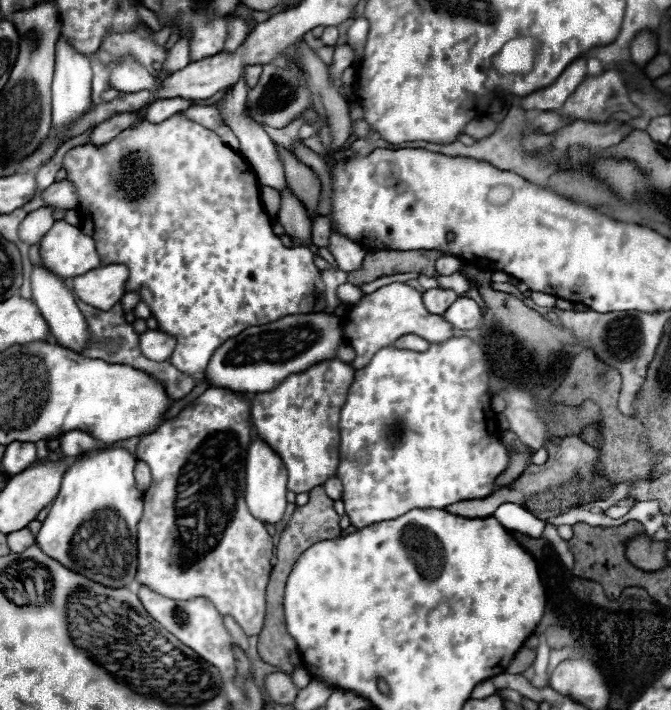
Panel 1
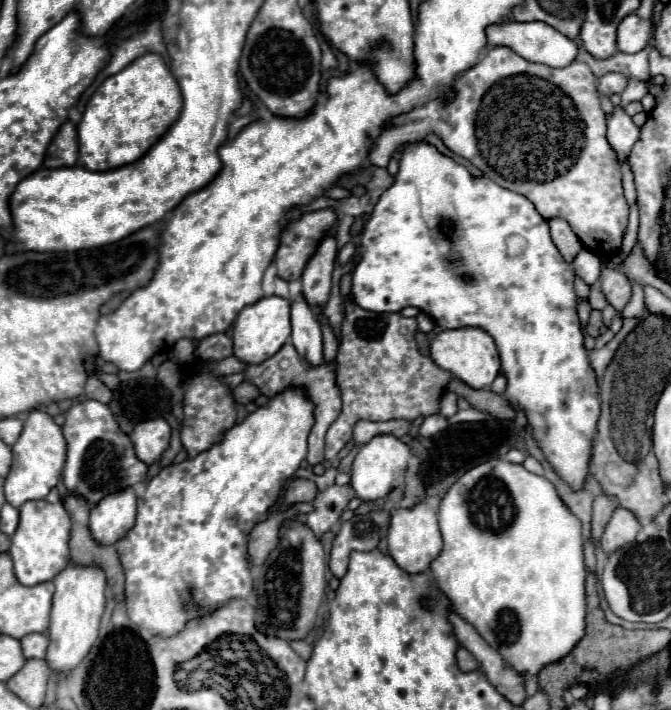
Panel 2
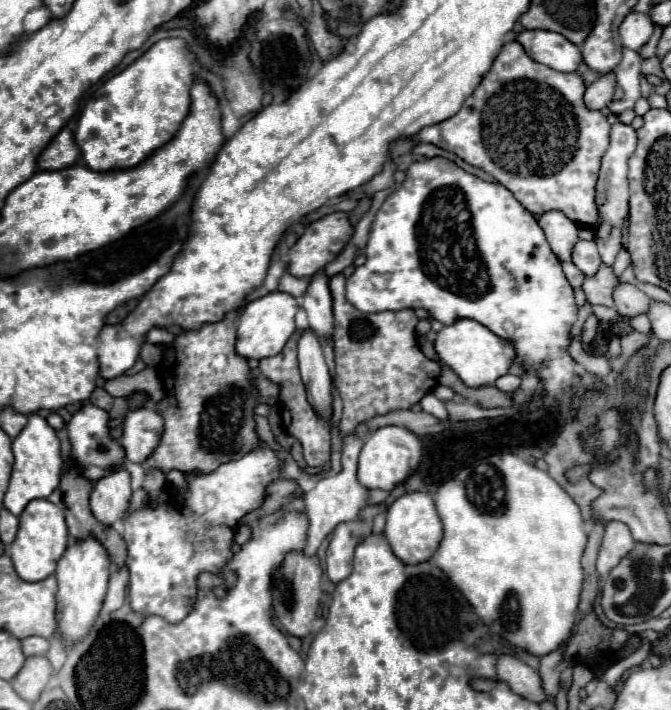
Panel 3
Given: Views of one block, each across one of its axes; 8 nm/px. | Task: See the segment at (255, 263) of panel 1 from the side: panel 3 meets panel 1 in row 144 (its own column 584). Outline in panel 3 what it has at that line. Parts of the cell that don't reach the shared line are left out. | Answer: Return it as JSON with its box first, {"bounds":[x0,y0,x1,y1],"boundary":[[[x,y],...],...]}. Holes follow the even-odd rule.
{"bounds":[390,40,610,228],"boundary":[[[516,40],[506,42],[492,62],[492,68],[482,76],[482,82],[474,94],[466,98],[458,114],[434,126],[422,128],[414,138],[398,138],[398,142],[390,146],[390,158],[398,158],[420,142],[436,144],[448,152],[454,152],[464,162],[488,172],[494,180],[506,186],[528,212],[540,216],[548,210],[560,210],[578,226],[598,228],[600,212],[596,204],[596,180],[600,160],[610,142],[610,122],[600,110],[586,108],[582,102],[584,90],[586,84],[578,72],[556,72],[528,58]]]}

